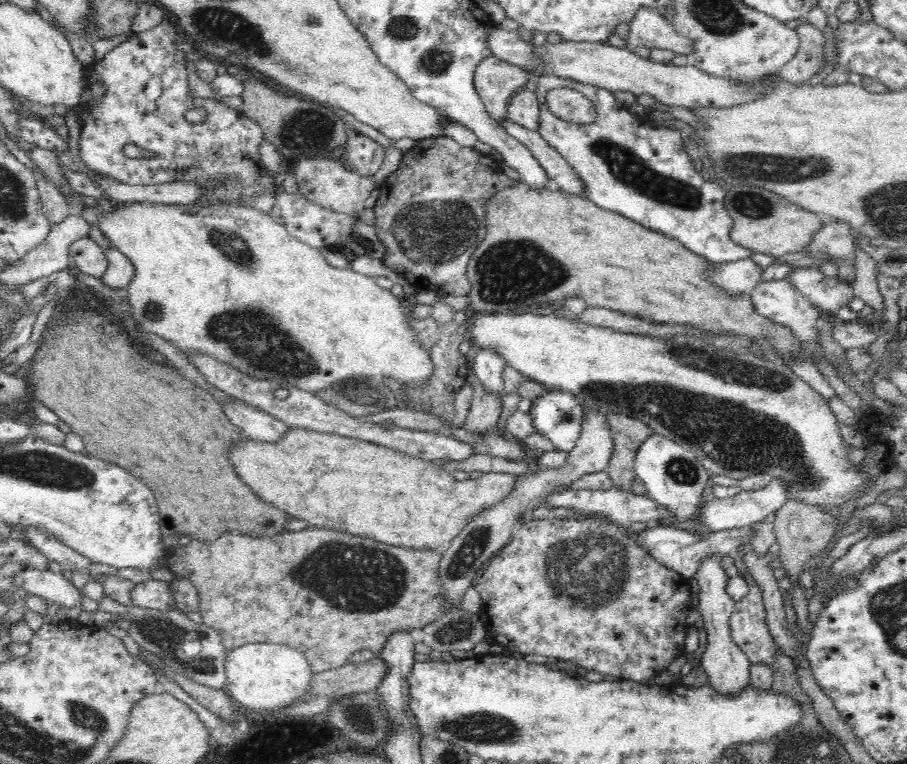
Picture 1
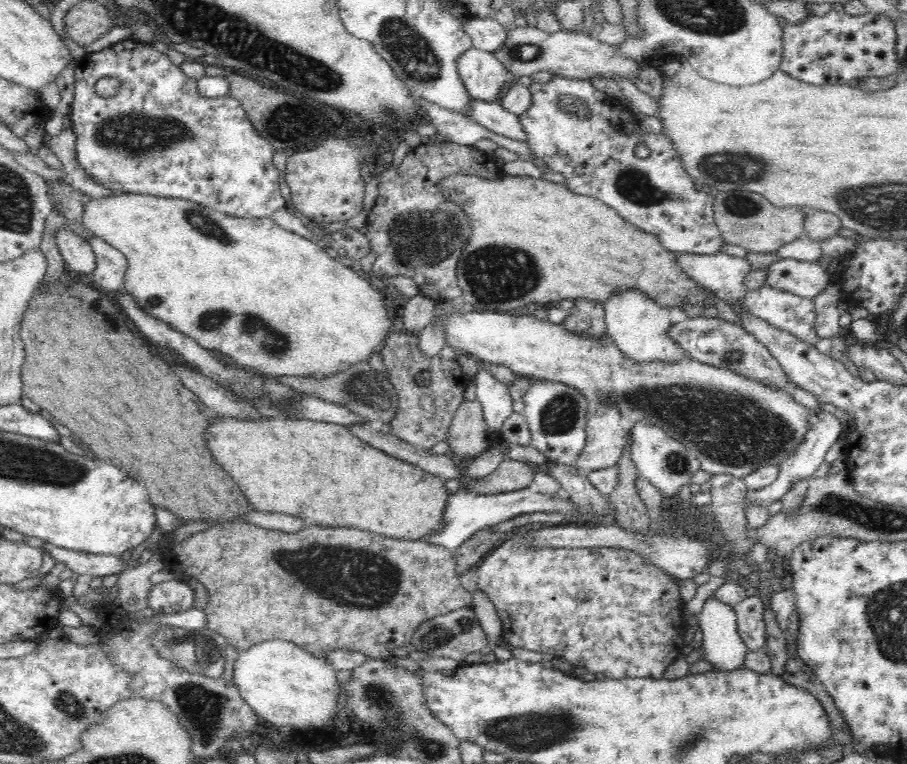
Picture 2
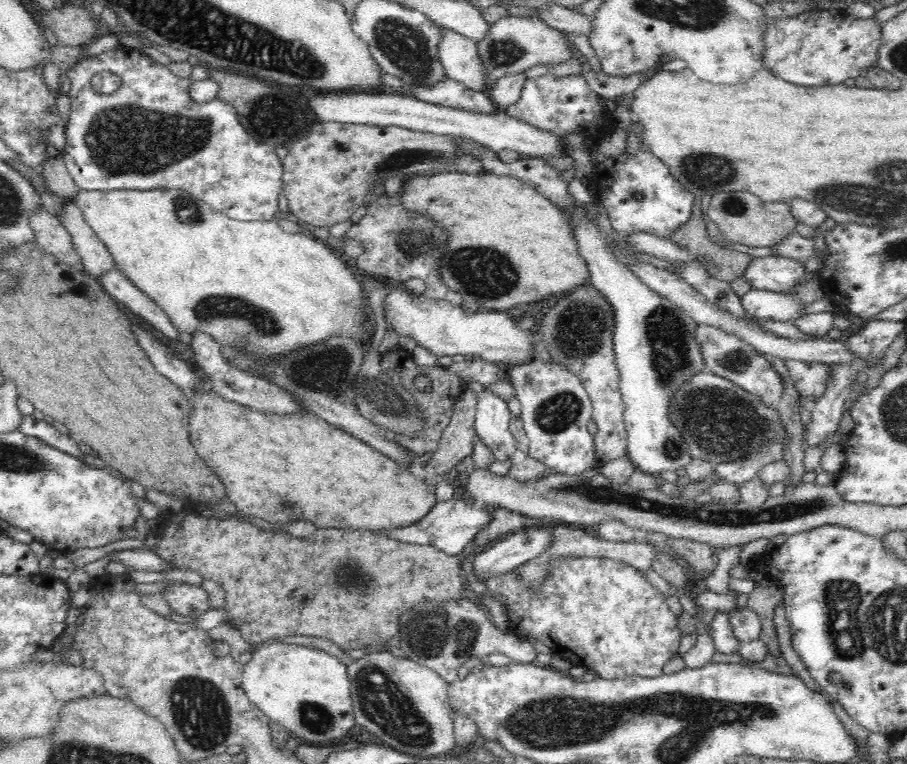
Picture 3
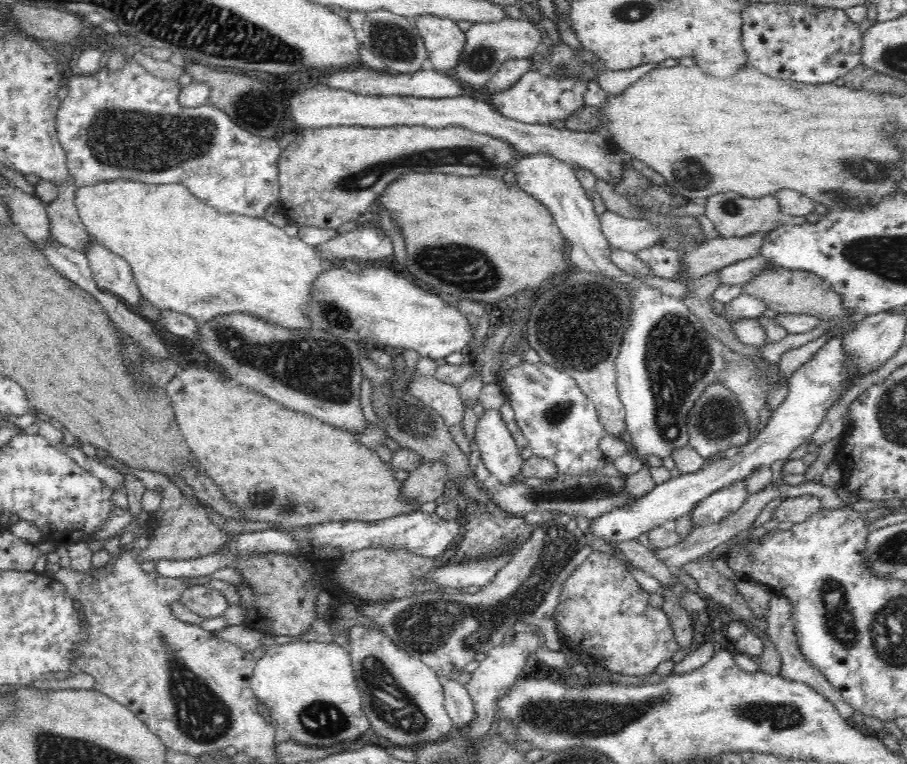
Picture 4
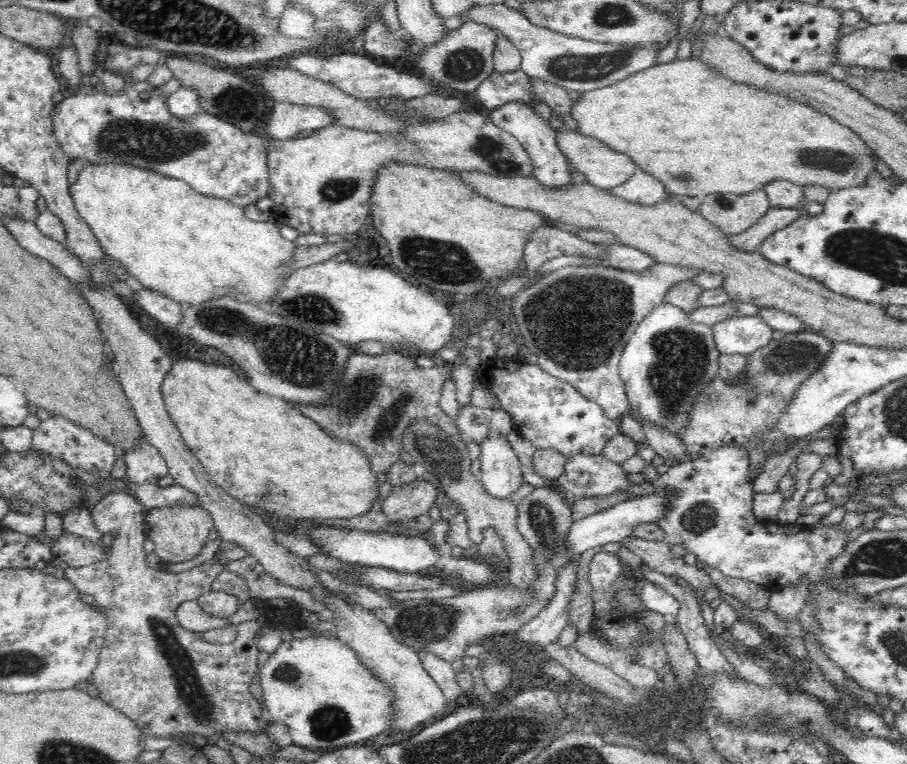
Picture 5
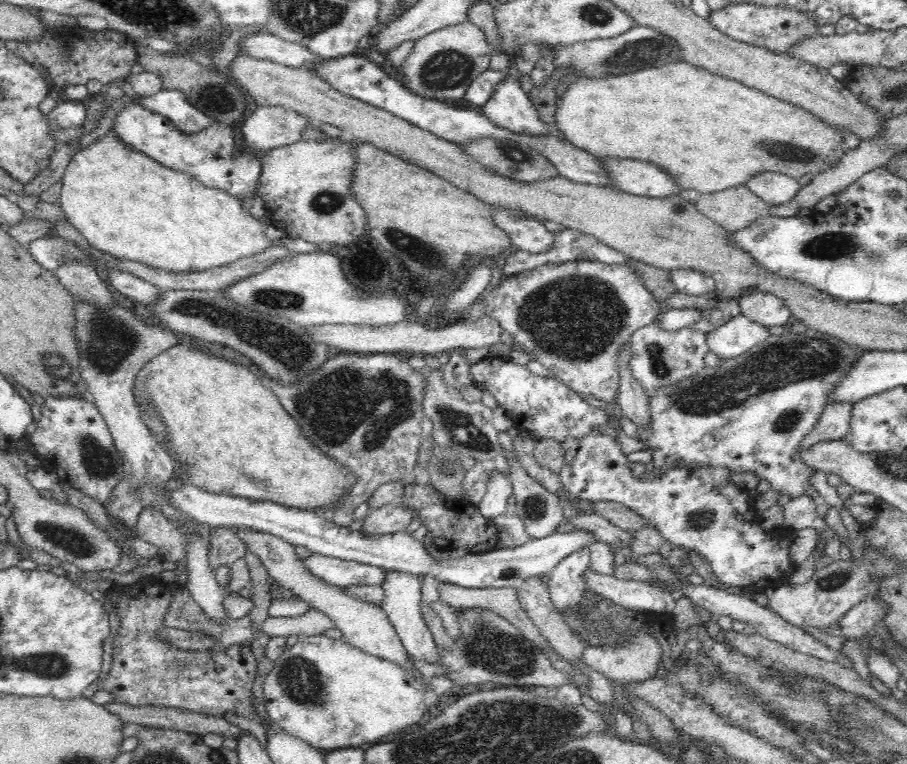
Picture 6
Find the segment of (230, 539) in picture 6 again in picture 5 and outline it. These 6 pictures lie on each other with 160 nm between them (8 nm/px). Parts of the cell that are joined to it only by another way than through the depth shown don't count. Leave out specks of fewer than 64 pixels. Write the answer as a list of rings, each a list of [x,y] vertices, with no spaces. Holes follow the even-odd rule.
[[[147,440],[141,443],[138,450],[124,452],[126,475],[124,479],[132,483],[157,484],[160,478],[169,474],[169,468],[160,451]],[[108,493],[108,496],[102,498],[94,510],[91,512],[91,517],[93,518],[94,526],[102,534],[114,533],[118,542],[114,540],[112,547],[110,548],[110,554],[100,563],[89,564],[88,566],[74,568],[68,566],[64,570],[65,579],[70,581],[76,588],[77,591],[82,594],[83,597],[88,599],[92,606],[94,606],[98,611],[105,615],[105,620],[107,620],[107,627],[104,633],[104,646],[100,650],[100,654],[97,656],[96,668],[92,671],[89,676],[90,684],[95,685],[99,690],[100,698],[106,703],[112,705],[116,709],[120,709],[126,716],[130,717],[134,722],[145,732],[145,734],[150,734],[156,736],[156,738],[178,738],[182,734],[186,734],[190,738],[192,744],[198,744],[203,742],[208,742],[210,744],[216,744],[220,740],[225,740],[224,734],[226,732],[247,732],[247,734],[265,734],[266,730],[270,728],[273,722],[269,719],[266,710],[262,703],[254,699],[252,693],[250,693],[250,682],[252,678],[256,676],[258,672],[258,650],[257,644],[255,643],[256,630],[258,630],[258,622],[255,620],[248,620],[240,624],[238,638],[235,642],[229,644],[213,644],[213,642],[207,642],[207,640],[200,637],[200,632],[194,632],[188,630],[187,628],[180,625],[180,621],[177,619],[176,609],[181,602],[188,600],[196,600],[201,594],[211,591],[211,584],[213,580],[222,572],[226,567],[226,564],[220,564],[219,562],[211,562],[211,560],[202,563],[190,570],[182,571],[180,573],[172,574],[160,574],[162,572],[158,568],[150,568],[148,566],[148,560],[146,560],[146,554],[144,541],[147,537],[144,531],[144,520],[146,516],[146,508],[138,504],[138,501],[134,497],[130,497],[129,494],[118,494]]]

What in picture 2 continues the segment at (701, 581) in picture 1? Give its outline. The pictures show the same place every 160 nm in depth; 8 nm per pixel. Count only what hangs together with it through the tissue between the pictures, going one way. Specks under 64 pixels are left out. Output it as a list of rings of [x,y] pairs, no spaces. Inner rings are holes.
[[[714,593],[706,598],[702,610],[698,613],[698,626],[702,636],[703,658],[712,664],[712,670],[717,672],[734,672],[744,666],[746,655],[749,654],[747,645],[740,636],[737,627],[737,616],[733,606],[720,601]]]

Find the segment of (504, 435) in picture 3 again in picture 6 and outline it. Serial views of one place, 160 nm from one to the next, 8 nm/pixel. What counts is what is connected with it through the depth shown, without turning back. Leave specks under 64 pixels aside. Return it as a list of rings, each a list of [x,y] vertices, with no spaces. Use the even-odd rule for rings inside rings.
[[[496,468],[484,472],[486,481],[486,494],[482,502],[475,508],[486,520],[498,518],[507,509],[508,496],[512,496],[514,485],[510,481],[510,472],[500,472]]]

